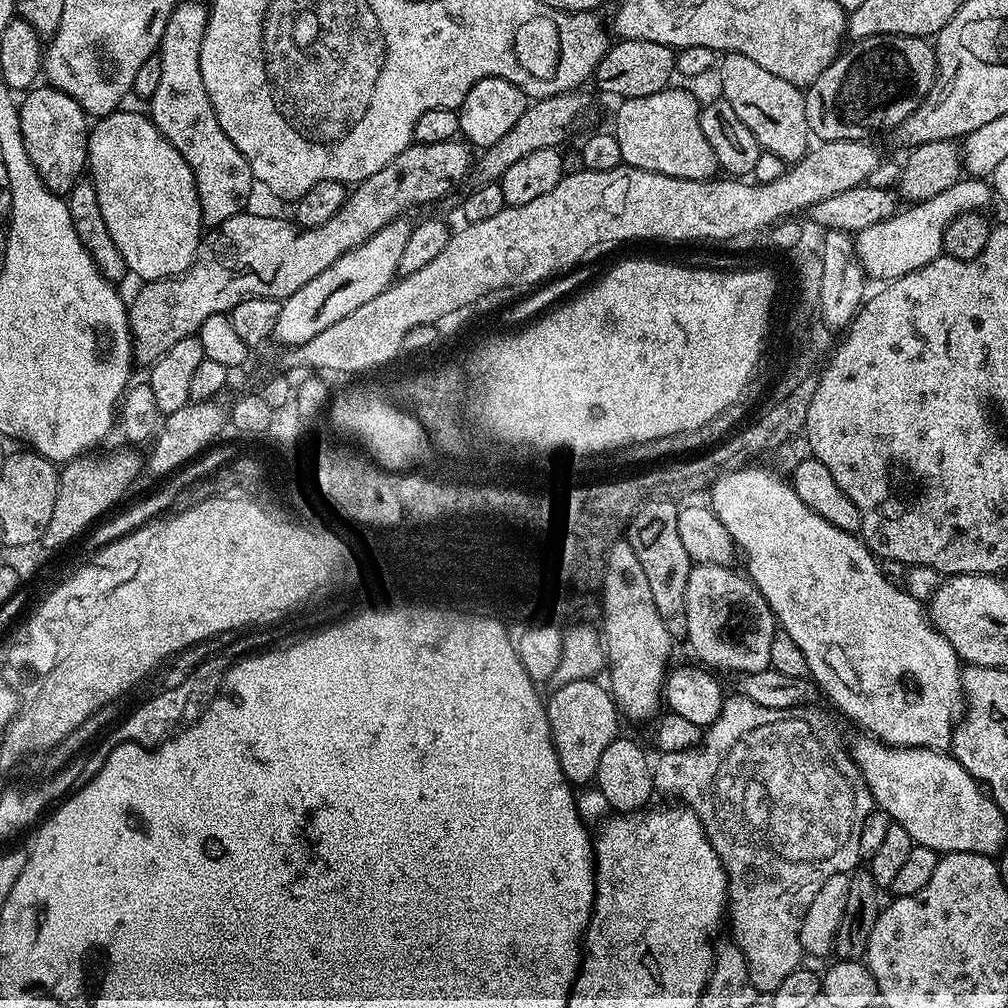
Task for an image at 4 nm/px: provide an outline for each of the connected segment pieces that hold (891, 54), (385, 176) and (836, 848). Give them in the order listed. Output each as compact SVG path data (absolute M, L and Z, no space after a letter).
M871 36L857 40L848 47L841 51L834 63L822 70L822 74L818 74L816 81L809 84L804 92L808 130L820 142L868 140L871 132L879 128L899 128L902 122L906 122L906 118L910 118L910 114L914 114L914 110L918 110L936 81L936 49L925 37Z
M453 138L446 142L430 142L429 144L413 142L409 144L406 150L402 150L402 154L398 154L386 166L382 166L382 170L378 170L378 174L370 174L370 178L366 178L355 185L355 187L351 189L350 195L343 201L340 211L335 212L326 223L317 228L301 228L299 224L288 218L279 220L276 216L255 216L251 210L245 210L238 213L237 216L226 218L226 222L215 225L215 227L209 231L212 233L210 233L209 236L207 233L207 235L201 239L200 248L196 252L196 260L181 276L171 276L165 280L150 280L139 285L141 288L137 290L136 297L130 300L130 323L132 325L135 359L139 361L139 363L141 360L144 366L151 366L159 356L166 354L166 350L170 350L170 346L174 346L174 342L178 342L179 339L186 338L187 336L197 335L202 326L202 322L206 322L206 318L210 318L210 314L231 313L232 308L238 306L238 302L242 302L251 296L265 296L266 298L274 298L278 301L287 299L287 297L294 294L296 290L305 286L306 282L310 282L312 278L318 277L318 274L321 274L322 270L326 270L332 262L337 261L338 258L346 254L347 251L350 251L351 248L358 247L358 245L366 242L371 235L381 230L381 228L386 226L391 220L396 217L401 217L406 212L406 208L412 208L415 204L428 204L431 200L440 200L451 188L458 187L463 180L467 181L470 176L470 169L474 163L473 153L470 154L468 151L470 151L469 145L460 138Z
M739 694L725 699L724 709L722 714L718 714L718 718L713 724L709 724L706 731L703 733L702 739L698 747L687 748L681 752L666 752L657 755L654 760L654 788L657 793L665 792L666 795L672 796L685 796L687 807L692 809L695 816L700 819L704 824L704 830L708 833L708 841L716 847L716 853L720 855L720 861L724 864L724 869L728 872L728 890L730 893L730 924L732 920L732 932L734 937L734 943L740 952L744 955L744 960L748 963L748 981L756 987L757 993L770 994L774 990L778 990L778 986L782 986L782 982L789 976L796 968L801 967L802 961L805 959L806 953L802 942L800 941L800 931L802 930L802 922L806 918L806 910L810 910L810 902L814 902L814 894L818 894L818 889L822 886L822 882L826 882L826 878L830 878L830 874L838 874L839 872L851 873L853 869L857 867L856 863L862 860L860 851L858 850L858 837L862 834L862 822L866 822L866 814L870 814L874 810L874 801L872 799L872 792L868 789L868 783L864 780L860 773L860 768L852 761L851 753L840 746L836 740L836 732L828 725L828 720L820 712L815 712L812 706L801 706L799 708L763 708L758 706L754 702L750 702L747 696L741 696Z

